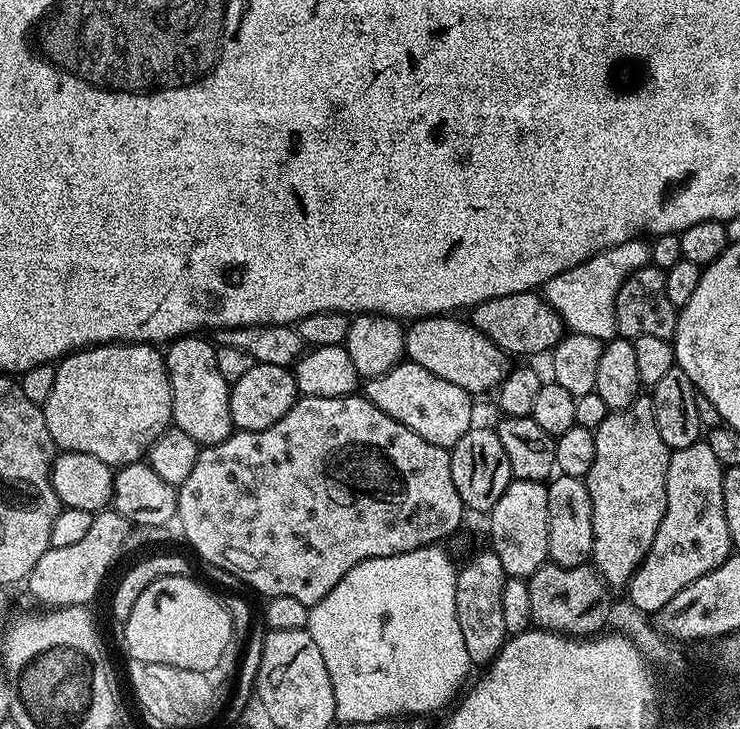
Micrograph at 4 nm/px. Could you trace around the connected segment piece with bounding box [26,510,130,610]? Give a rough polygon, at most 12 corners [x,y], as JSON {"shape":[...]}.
{"shape":[[122,514],[93,515],[71,546],[50,547],[28,592],[52,610],[96,596],[128,540]]}

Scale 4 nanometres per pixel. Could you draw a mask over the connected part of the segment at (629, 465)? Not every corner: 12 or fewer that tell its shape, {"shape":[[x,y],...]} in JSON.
{"shape":[[648,394],[594,431],[591,563],[624,586],[666,514]]}

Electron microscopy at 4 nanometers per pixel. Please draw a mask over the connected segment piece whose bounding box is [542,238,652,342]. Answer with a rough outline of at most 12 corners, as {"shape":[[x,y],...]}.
{"shape":[[622,242],[550,278],[542,295],[568,332],[616,336],[614,298],[652,258]]}

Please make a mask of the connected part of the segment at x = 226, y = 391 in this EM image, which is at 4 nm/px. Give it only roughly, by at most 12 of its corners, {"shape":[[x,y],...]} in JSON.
{"shape":[[179,336],[164,352],[172,424],[201,446],[232,435],[217,345]]}

